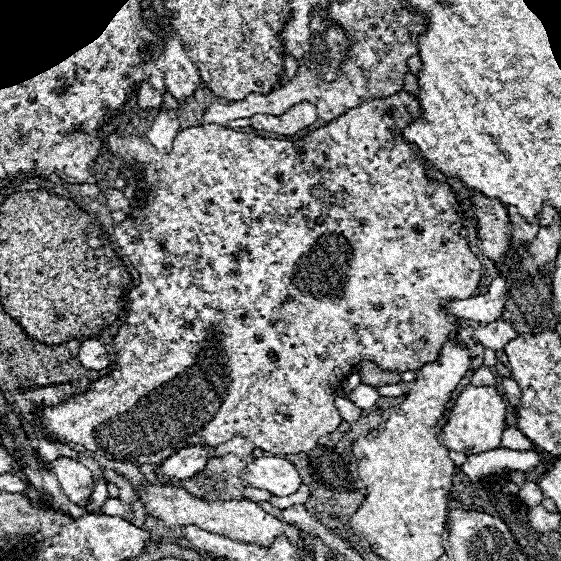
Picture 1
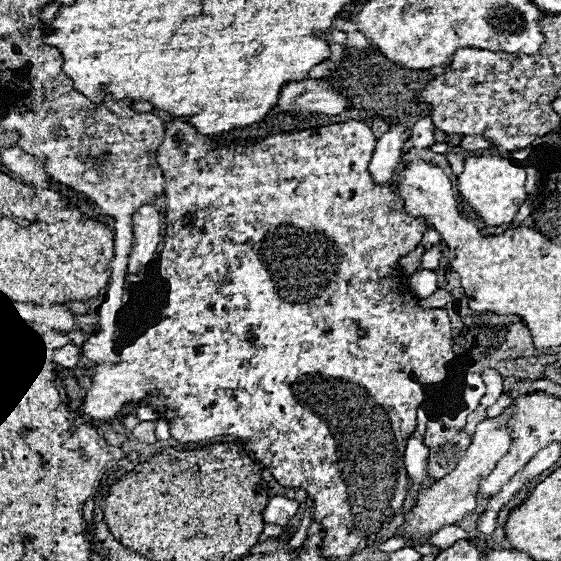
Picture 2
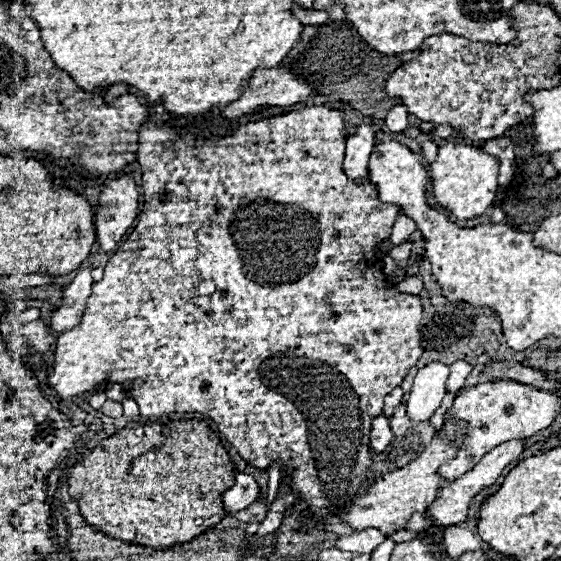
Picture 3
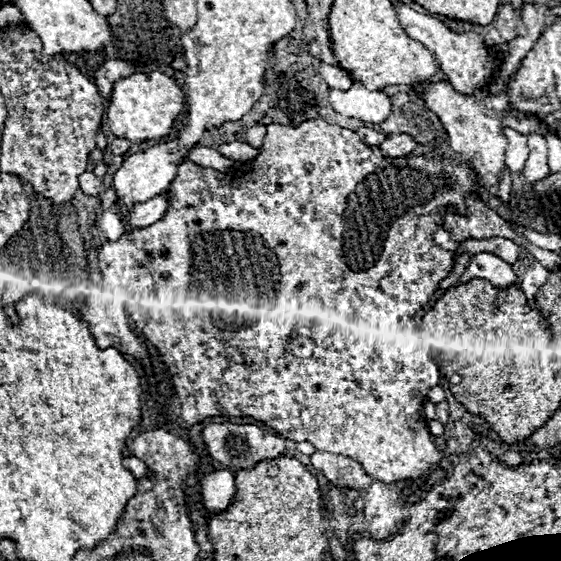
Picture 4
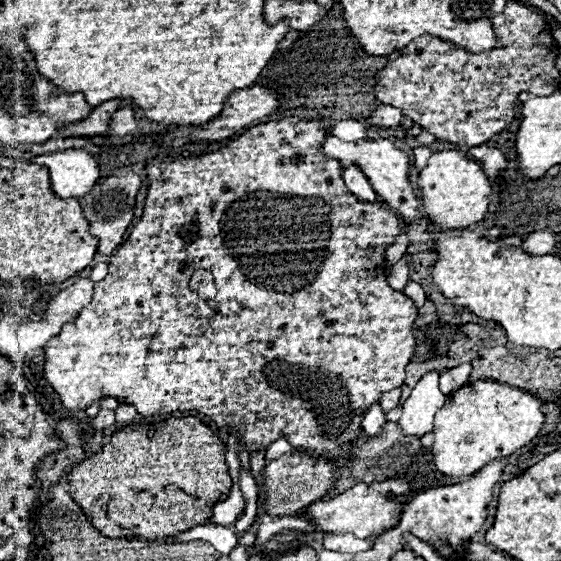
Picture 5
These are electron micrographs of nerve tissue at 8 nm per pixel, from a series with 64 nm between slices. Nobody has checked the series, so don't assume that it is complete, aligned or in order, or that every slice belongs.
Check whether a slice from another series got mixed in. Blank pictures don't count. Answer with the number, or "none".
none

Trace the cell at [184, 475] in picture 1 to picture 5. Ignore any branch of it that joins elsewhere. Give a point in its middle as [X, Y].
[373, 422]

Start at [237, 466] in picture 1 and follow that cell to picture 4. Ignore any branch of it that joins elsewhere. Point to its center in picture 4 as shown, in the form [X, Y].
[412, 115]

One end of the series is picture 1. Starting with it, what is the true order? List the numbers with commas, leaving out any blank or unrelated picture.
1, 2, 3, 4, 5

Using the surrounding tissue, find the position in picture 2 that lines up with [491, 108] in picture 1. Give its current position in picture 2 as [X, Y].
[216, 46]

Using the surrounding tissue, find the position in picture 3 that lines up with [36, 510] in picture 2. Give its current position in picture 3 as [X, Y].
[2, 481]

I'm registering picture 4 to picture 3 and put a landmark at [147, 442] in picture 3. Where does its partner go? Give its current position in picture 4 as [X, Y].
[464, 368]

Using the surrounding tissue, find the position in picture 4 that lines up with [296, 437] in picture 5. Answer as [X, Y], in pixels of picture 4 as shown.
[422, 223]

